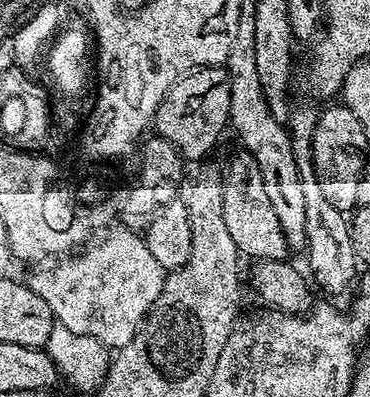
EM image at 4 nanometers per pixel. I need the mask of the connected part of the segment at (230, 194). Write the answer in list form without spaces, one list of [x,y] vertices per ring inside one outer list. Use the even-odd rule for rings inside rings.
[[[252,159],[237,161],[230,167],[224,178],[225,194],[223,195],[223,219],[227,223],[227,231],[235,242],[238,254],[245,253],[252,259],[260,261],[283,261],[290,256],[291,250],[283,239],[283,227],[279,227],[279,219],[275,216],[275,207],[271,207],[271,199],[263,188],[263,175],[259,175],[259,167]]]

